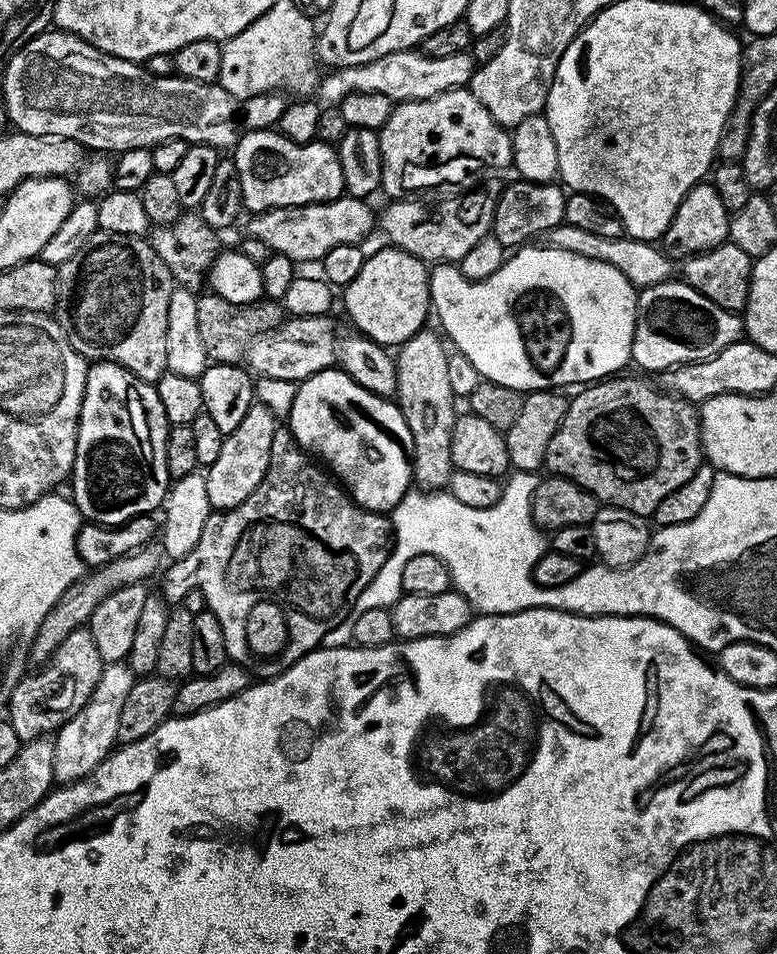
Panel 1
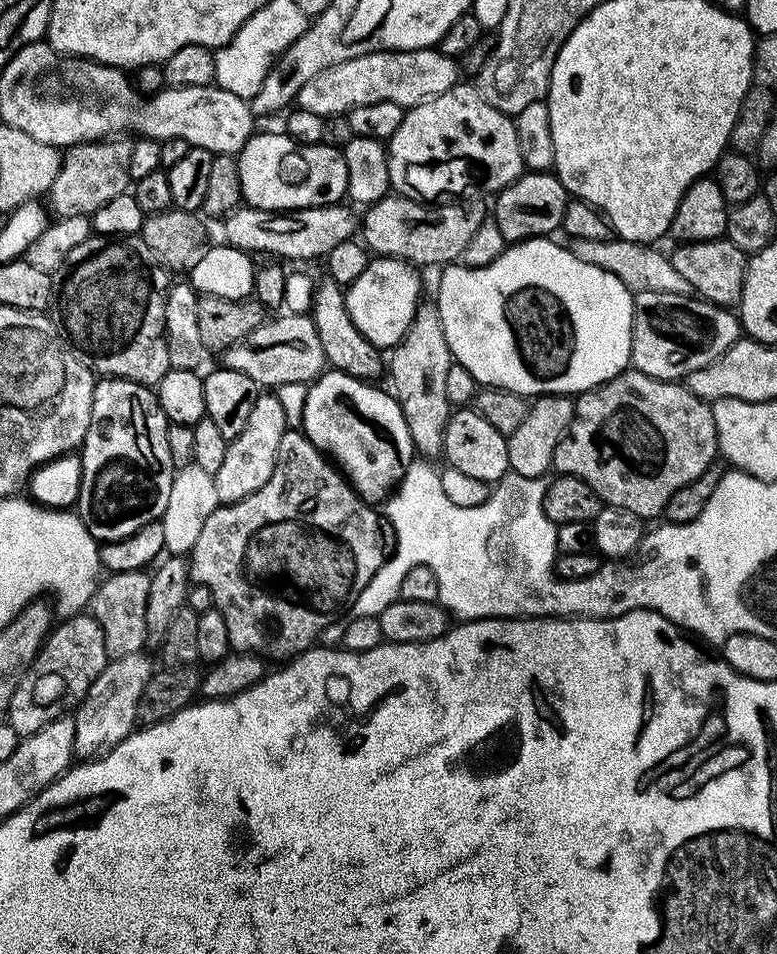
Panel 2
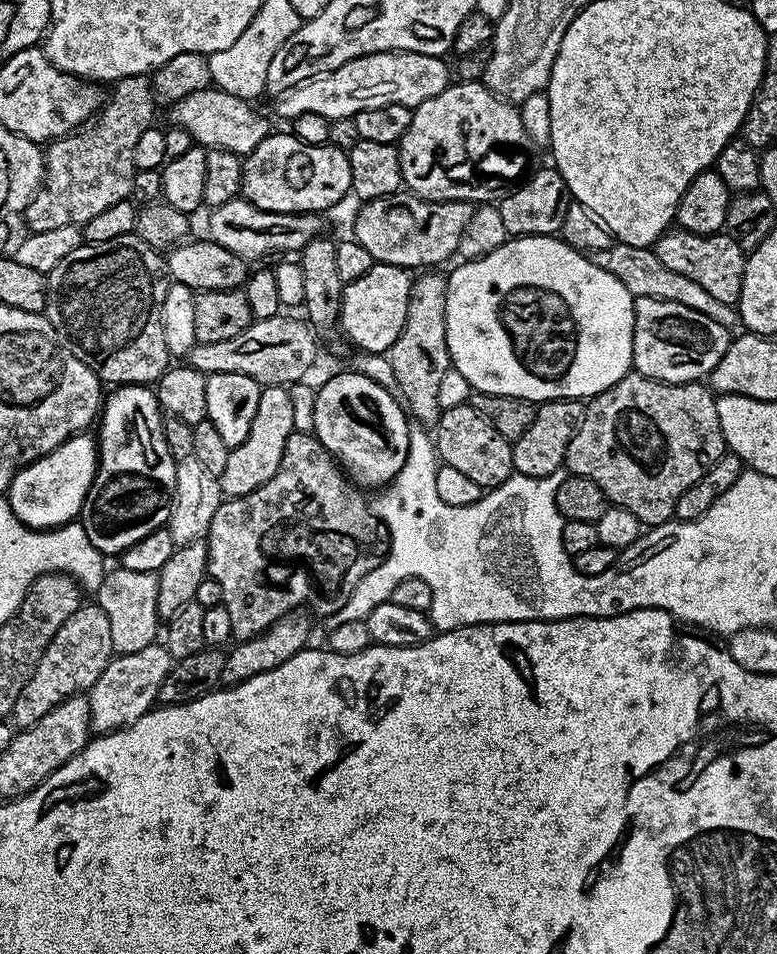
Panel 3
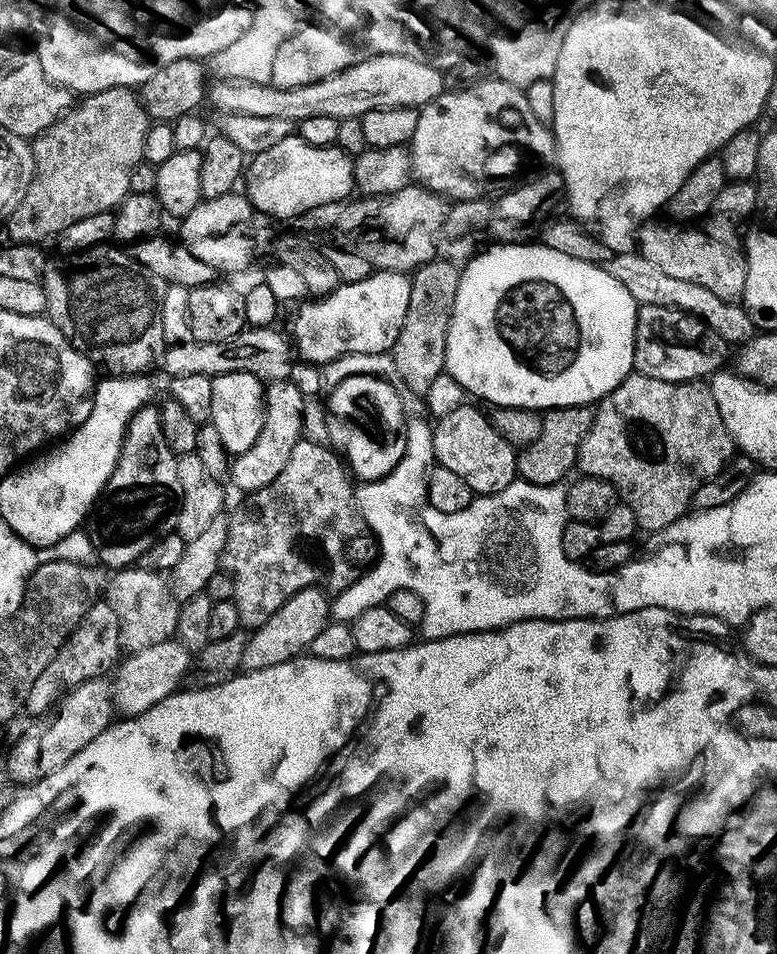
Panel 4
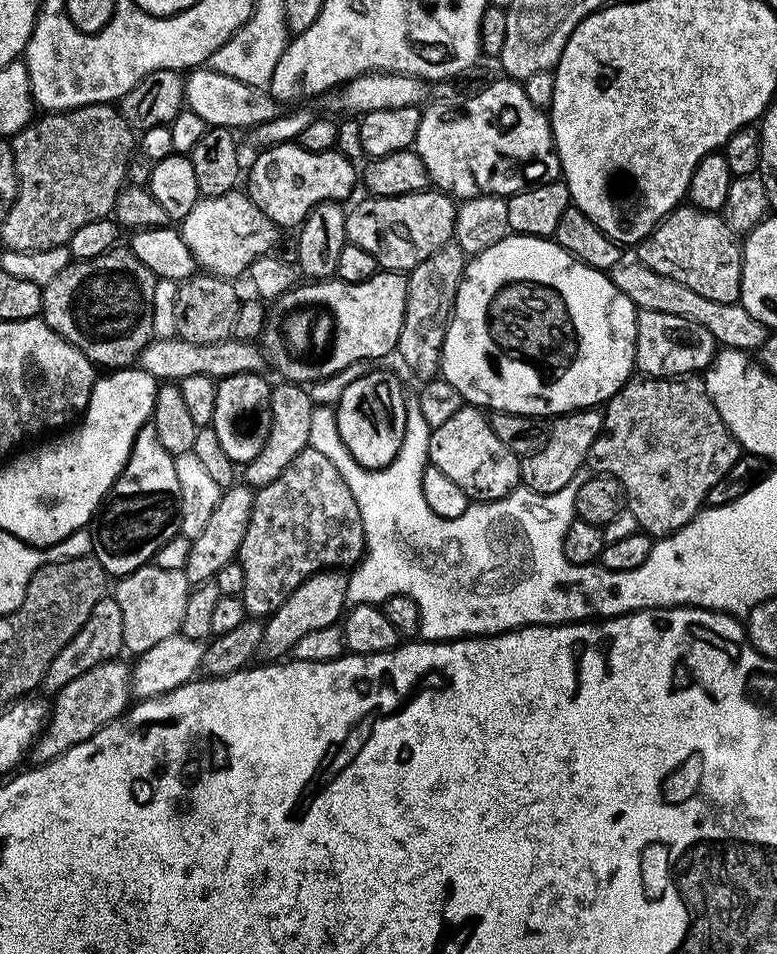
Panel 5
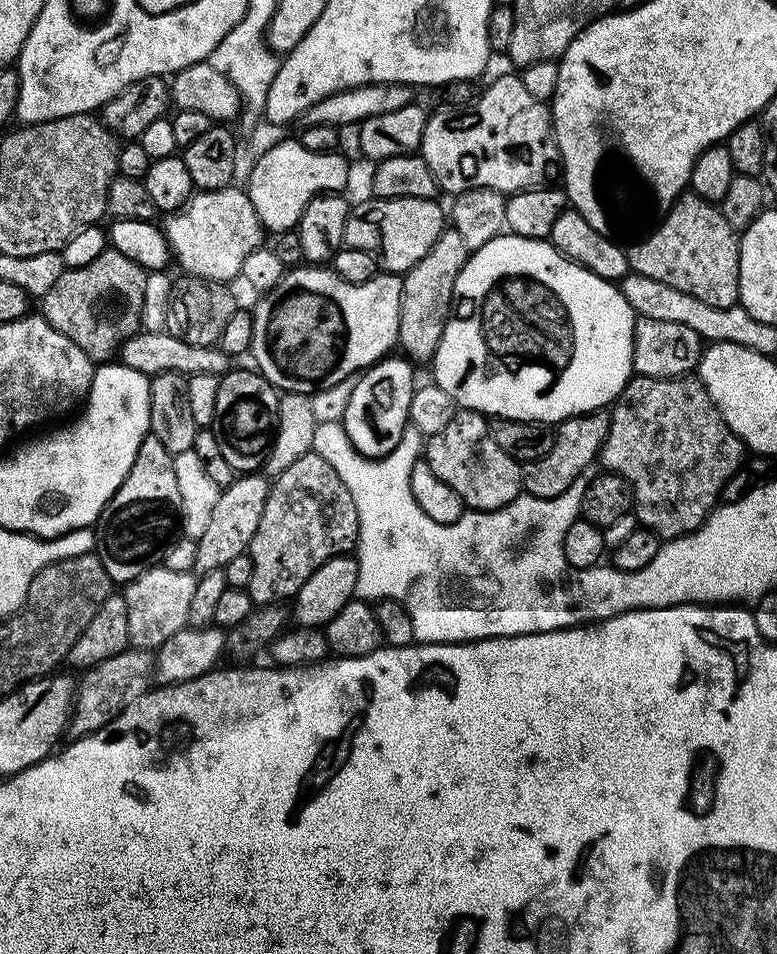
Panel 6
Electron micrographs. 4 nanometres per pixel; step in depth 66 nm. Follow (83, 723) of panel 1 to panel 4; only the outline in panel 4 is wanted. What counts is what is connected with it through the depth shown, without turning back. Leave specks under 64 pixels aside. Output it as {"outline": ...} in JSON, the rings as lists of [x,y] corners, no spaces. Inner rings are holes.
{"outline":[[[172,638],[158,642],[154,646],[146,646],[142,650],[125,655],[115,669],[115,672],[117,671],[116,680],[113,679],[111,681],[113,709],[115,709],[117,713],[131,718],[136,716],[139,712],[145,712],[150,706],[172,695],[173,692],[181,687],[180,679],[189,673],[190,656],[188,660],[188,655],[190,655],[189,649]]]}

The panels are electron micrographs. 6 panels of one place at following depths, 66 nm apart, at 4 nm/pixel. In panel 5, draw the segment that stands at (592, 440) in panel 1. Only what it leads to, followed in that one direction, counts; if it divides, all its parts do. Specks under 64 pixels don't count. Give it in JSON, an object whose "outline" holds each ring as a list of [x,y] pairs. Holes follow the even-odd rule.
{"outline":[[[696,374],[679,378],[637,375],[608,399],[602,411],[604,425],[590,450],[588,464],[593,473],[612,476],[623,486],[626,507],[637,519],[639,531],[653,538],[677,532],[696,517],[705,507],[710,486],[717,484],[742,455],[740,443],[722,422],[718,406],[714,406],[703,379]]]}

